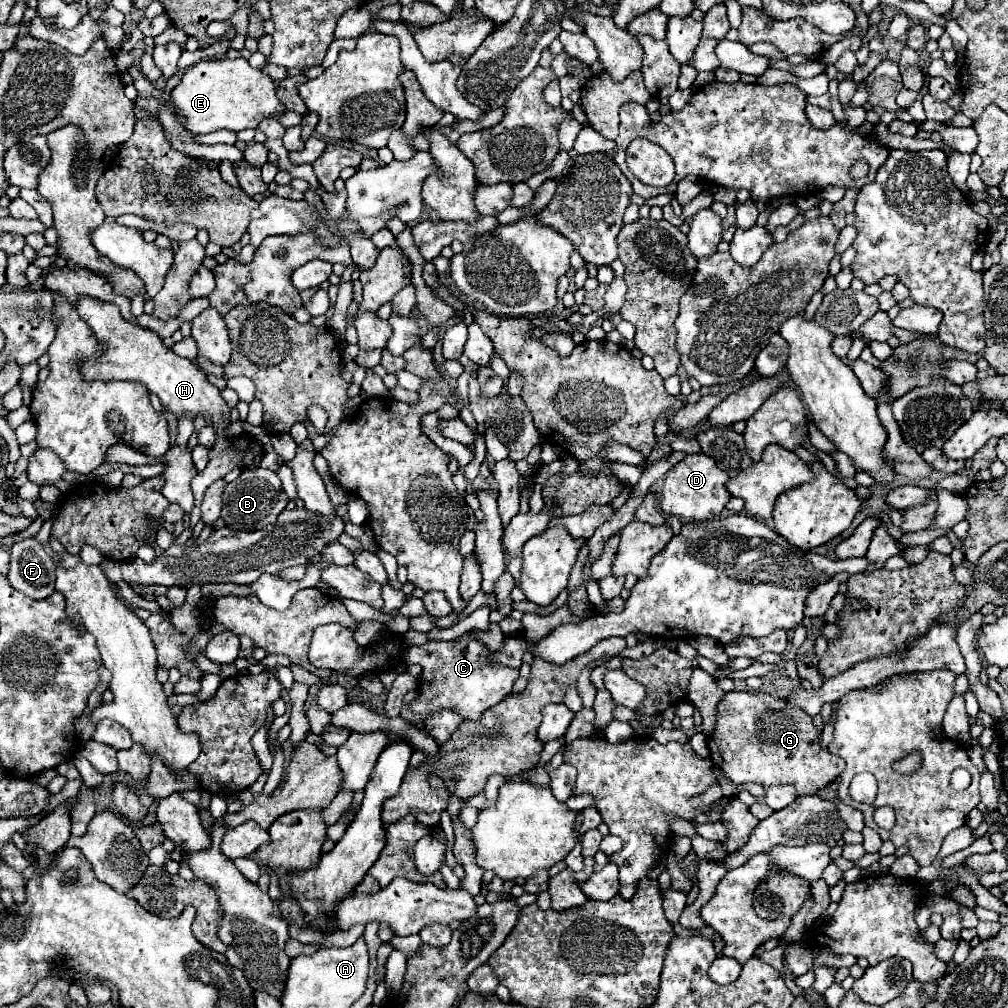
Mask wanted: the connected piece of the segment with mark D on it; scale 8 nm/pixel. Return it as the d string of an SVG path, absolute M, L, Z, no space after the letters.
M705 454L685 456L665 474L665 482L661 488L661 510L663 514L679 516L685 520L711 520L713 516L721 514L721 510L731 498L725 488L727 480L727 472L723 472L713 458Z

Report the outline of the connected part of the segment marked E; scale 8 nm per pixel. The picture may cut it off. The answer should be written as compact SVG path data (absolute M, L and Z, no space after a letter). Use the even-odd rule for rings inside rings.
M245 58L201 60L193 64L171 90L169 102L185 118L183 124L193 134L211 134L217 130L239 132L255 128L267 116L279 116L279 106L285 112L285 106L275 96L275 82L261 70L251 68Z

